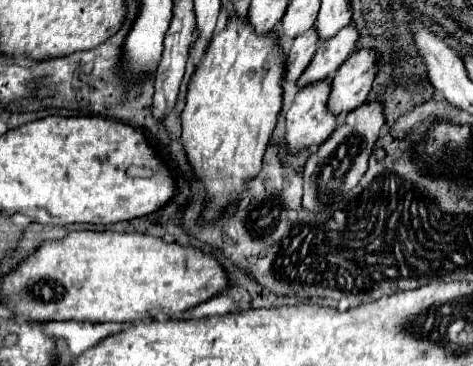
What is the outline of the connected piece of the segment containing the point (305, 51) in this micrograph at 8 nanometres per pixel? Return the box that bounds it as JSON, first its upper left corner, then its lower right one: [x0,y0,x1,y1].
[284,28,318,82]

